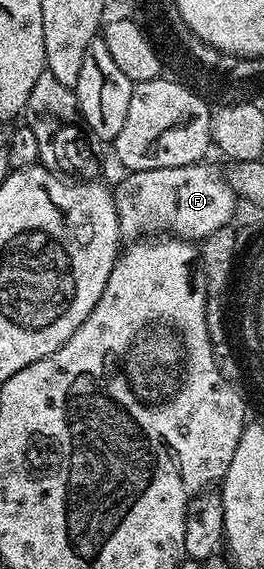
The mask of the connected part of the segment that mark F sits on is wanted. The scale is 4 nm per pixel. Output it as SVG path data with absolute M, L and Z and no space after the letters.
M203 160L192 166L125 173L123 175L125 178L112 190L121 235L125 239L132 240L137 236L156 236L161 232L167 232L185 240L203 240L206 236L210 236L210 232L216 232L218 228L229 225L233 221L232 213L236 210L238 195L232 191L225 171L207 164L208 162Z

